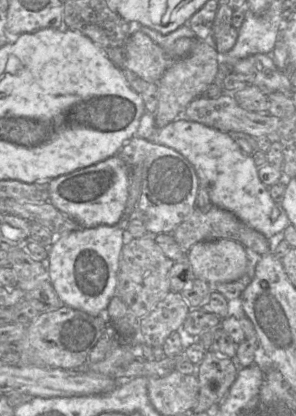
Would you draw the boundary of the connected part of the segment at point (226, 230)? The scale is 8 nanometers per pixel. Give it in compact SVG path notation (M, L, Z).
M213 205L209 209L197 208L171 233L175 241L184 251L188 251L193 245L205 240L229 239L242 244L259 255L269 251L269 239L262 233L252 229L233 213Z

